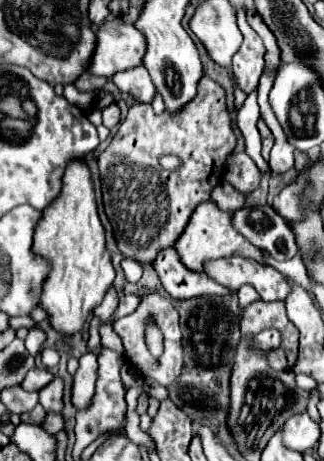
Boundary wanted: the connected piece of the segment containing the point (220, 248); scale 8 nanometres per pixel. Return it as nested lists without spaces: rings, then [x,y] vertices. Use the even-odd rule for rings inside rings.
[[[211,199],[199,203],[199,207],[193,211],[193,215],[189,219],[189,225],[185,227],[183,235],[179,237],[179,243],[175,245],[175,249],[187,269],[201,271],[205,261],[215,259],[215,257],[229,257],[229,255],[241,255],[241,257],[253,259],[261,265],[267,265],[263,259],[263,251],[253,247],[239,231],[235,231],[235,227],[231,225],[231,219],[233,219],[231,215],[233,213],[229,213],[229,211],[221,211]]]

